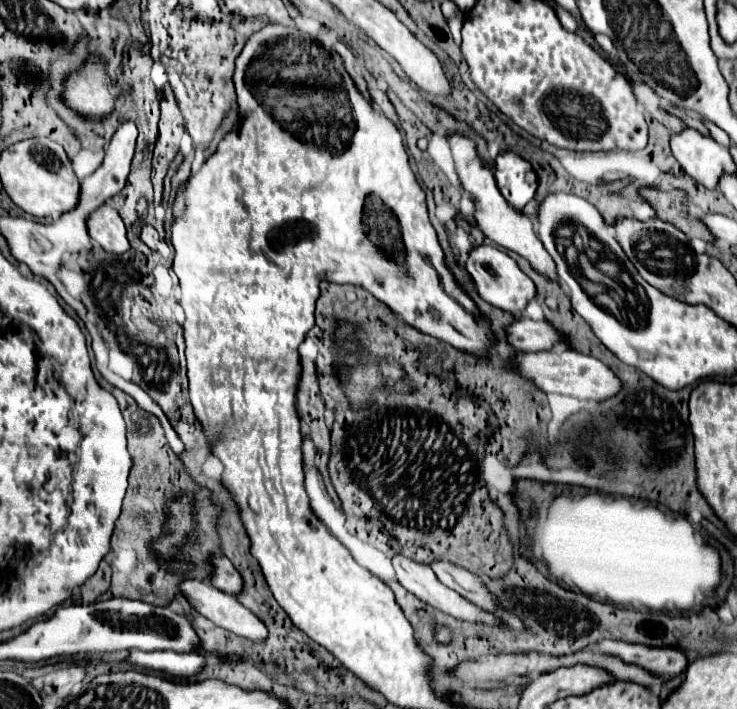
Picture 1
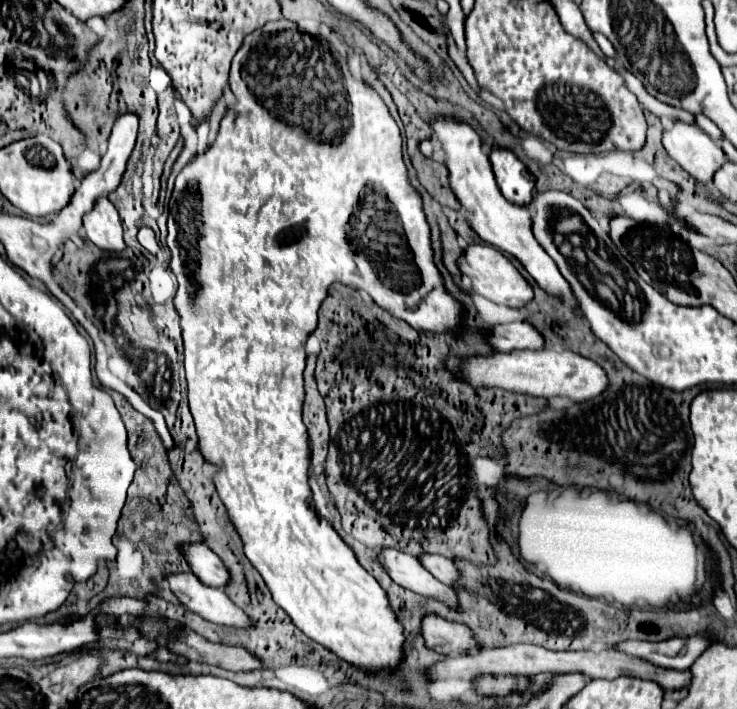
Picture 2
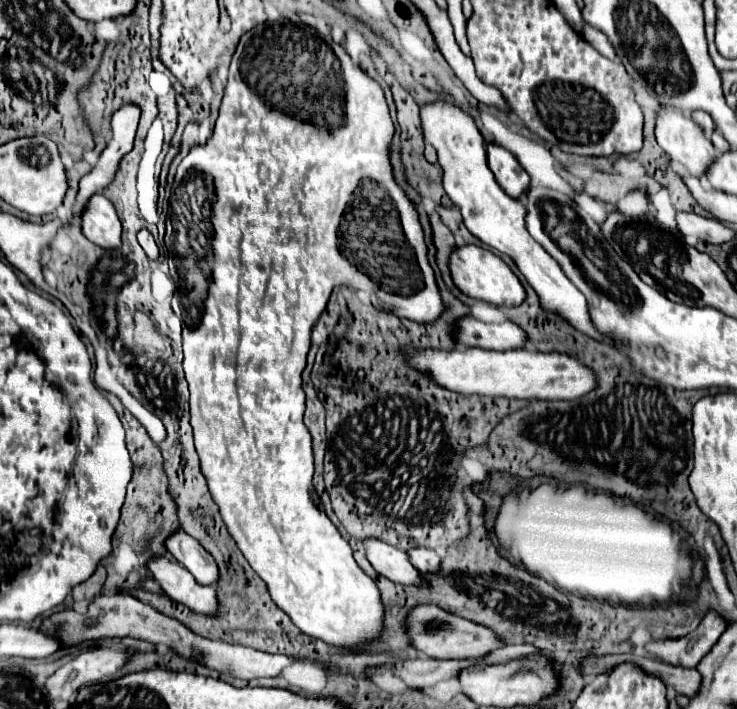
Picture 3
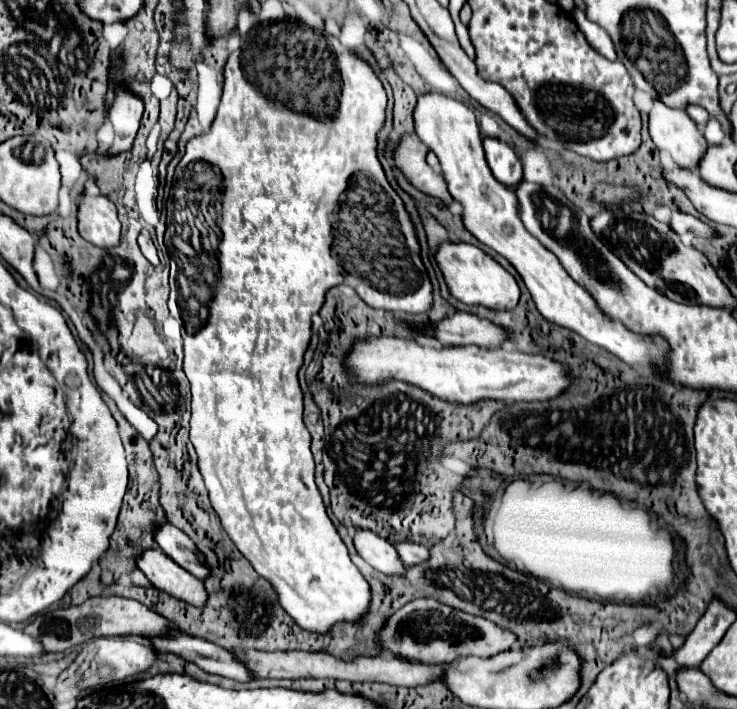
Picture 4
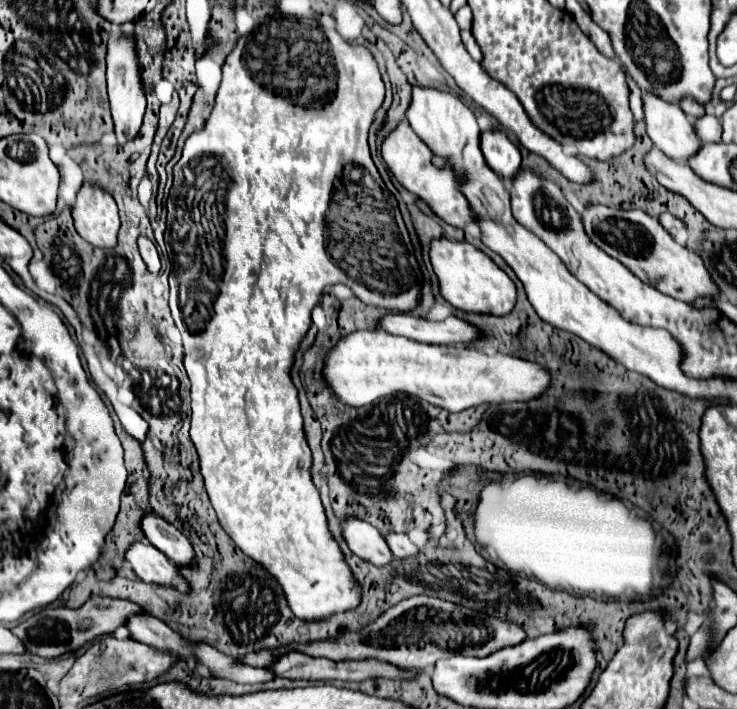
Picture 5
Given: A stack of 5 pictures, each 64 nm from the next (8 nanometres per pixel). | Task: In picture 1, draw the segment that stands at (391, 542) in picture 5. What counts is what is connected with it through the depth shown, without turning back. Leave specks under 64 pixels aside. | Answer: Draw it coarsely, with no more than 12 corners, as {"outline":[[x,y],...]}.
{"outline":[[446,560],[430,562],[442,584],[478,608],[496,612],[476,574]]}

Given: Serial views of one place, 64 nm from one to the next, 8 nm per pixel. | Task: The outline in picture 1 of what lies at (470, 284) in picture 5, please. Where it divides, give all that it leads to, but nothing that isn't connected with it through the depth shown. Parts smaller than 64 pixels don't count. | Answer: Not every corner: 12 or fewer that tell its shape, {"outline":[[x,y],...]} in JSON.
{"outline":[[472,248],[466,270],[480,298],[524,310],[534,282],[506,252]]}

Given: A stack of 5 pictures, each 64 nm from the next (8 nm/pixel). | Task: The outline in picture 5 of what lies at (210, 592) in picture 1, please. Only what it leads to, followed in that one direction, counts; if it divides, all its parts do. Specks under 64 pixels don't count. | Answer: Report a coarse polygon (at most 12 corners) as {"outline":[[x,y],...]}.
{"outline":[[134,542],[126,562],[142,582],[170,584],[188,592],[188,582],[160,550]]}

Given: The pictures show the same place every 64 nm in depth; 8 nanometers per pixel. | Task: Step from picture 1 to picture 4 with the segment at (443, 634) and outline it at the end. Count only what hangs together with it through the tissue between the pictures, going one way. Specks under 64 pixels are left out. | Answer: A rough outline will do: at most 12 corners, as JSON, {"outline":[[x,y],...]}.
{"outline":[[416,598],[380,628],[406,662],[488,658],[518,638],[482,616]]}

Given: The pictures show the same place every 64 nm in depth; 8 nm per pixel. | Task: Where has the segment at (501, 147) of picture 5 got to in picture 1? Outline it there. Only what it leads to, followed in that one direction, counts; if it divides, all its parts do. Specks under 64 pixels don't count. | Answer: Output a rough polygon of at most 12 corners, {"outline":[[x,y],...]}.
{"outline":[[514,152],[494,160],[494,176],[512,208],[536,192],[532,166]]}

